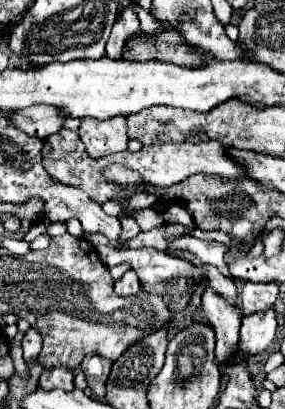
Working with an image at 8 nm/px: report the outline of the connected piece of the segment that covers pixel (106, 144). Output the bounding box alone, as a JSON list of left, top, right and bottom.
[79,117,127,159]

